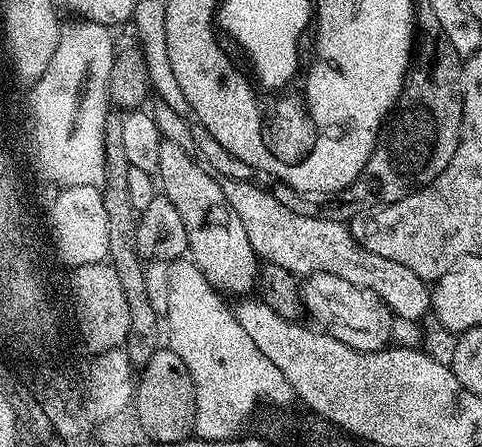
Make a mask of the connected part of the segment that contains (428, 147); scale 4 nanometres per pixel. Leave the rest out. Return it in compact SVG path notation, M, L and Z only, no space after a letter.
M427 20L424 26L422 23L417 49L397 103L398 109L407 114L396 113L386 123L358 180L342 191L344 202L328 201L331 203L321 210L322 217L346 223L372 206L393 204L409 196L445 172L449 160L453 160L453 152L457 152L463 123L463 89L459 83L462 71L461 55L445 40L438 24L433 20Z

